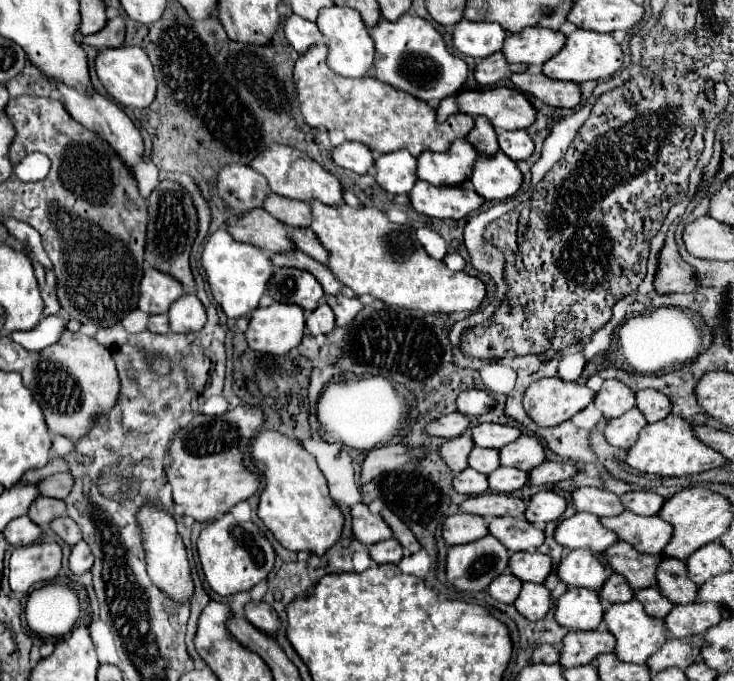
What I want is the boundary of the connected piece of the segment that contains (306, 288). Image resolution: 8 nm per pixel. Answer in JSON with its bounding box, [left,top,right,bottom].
[267,268,325,310]

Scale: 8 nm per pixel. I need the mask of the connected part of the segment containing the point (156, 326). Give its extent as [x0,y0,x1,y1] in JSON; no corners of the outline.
[149,314,169,334]

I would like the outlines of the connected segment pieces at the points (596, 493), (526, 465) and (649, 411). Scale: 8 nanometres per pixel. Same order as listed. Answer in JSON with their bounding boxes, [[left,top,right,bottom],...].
[[573,486,625,516],[501,436,545,470],[637,388,671,424]]

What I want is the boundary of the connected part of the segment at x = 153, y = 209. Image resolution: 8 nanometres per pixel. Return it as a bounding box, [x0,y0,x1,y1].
[145,178,199,292]

